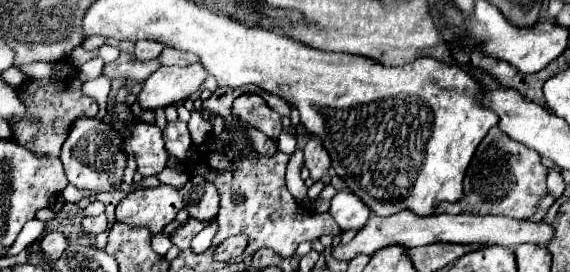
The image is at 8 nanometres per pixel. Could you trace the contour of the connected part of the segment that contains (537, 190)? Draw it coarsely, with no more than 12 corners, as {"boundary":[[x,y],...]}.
{"boundary":[[500,128],[480,142],[464,200],[438,214],[532,218],[546,194],[540,154]]}

